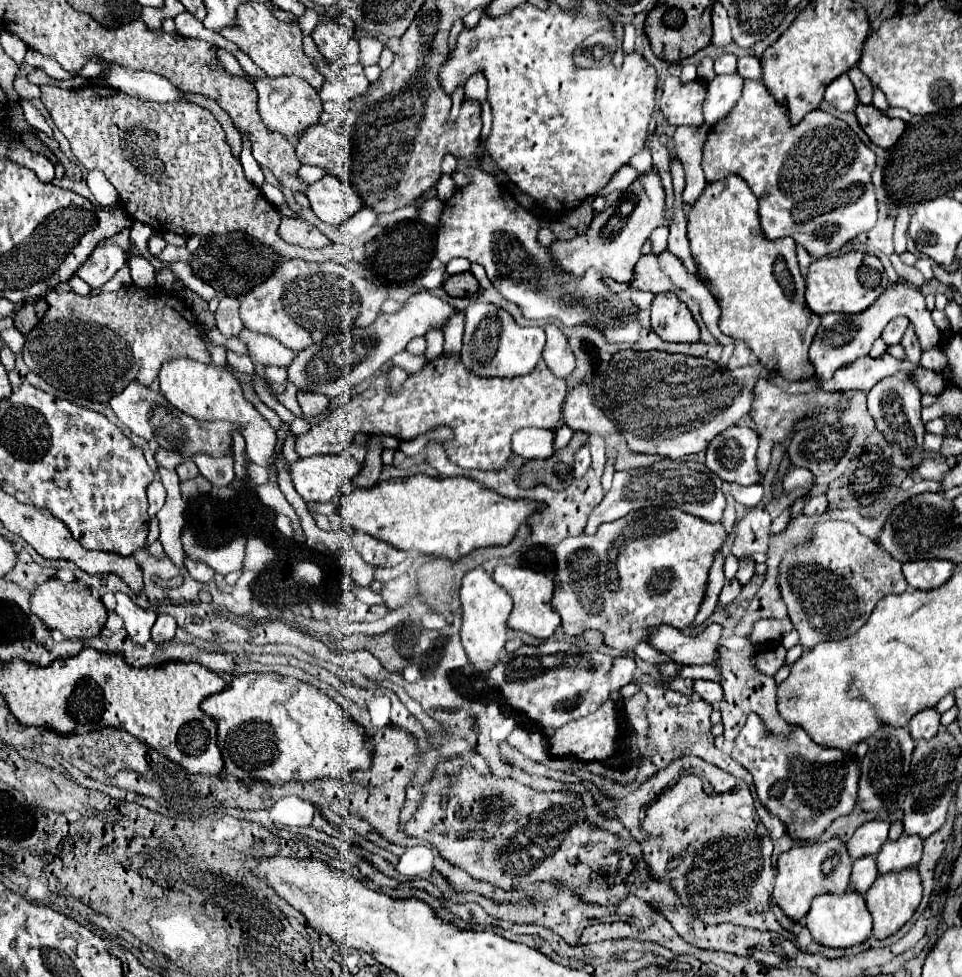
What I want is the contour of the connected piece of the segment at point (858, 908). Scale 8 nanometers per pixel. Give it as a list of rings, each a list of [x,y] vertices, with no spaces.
[[[848,890],[838,898],[830,894],[814,898],[812,908],[804,918],[804,926],[810,930],[814,942],[828,948],[852,948],[872,936],[872,918],[870,918],[870,912],[866,910],[864,896],[854,894],[854,890]]]

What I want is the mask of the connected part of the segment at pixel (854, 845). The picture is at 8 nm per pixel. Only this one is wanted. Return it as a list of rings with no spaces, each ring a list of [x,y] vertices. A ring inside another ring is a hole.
[[[878,820],[862,824],[846,844],[850,858],[856,860],[862,856],[876,856],[882,844],[888,840],[888,828],[890,828],[888,822]]]

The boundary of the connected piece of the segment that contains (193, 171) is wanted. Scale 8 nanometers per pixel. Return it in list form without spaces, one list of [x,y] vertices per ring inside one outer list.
[[[88,84],[76,90],[62,90],[56,86],[42,86],[42,102],[48,108],[54,124],[68,138],[72,152],[88,170],[102,170],[120,194],[122,208],[138,222],[148,224],[156,232],[174,232],[180,236],[210,236],[228,232],[246,232],[274,250],[282,258],[300,260],[342,260],[340,246],[332,244],[322,250],[308,250],[292,246],[278,238],[280,212],[266,202],[262,192],[244,178],[242,164],[232,156],[226,142],[226,132],[210,110],[192,102],[154,104],[130,98],[110,86]]]

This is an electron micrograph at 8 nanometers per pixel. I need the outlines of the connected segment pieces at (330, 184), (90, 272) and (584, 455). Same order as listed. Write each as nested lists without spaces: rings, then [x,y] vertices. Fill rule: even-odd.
[[[330,174],[310,184],[304,194],[310,200],[312,212],[322,222],[332,226],[340,226],[348,216],[362,208],[362,198],[358,198],[358,194],[354,194],[344,182]]]
[[[98,244],[88,260],[76,270],[76,276],[80,276],[92,288],[100,288],[124,266],[124,262],[126,254],[122,248]]]
[[[582,446],[582,448],[576,452],[574,476],[576,476],[576,478],[582,478],[588,468],[590,468],[590,448],[588,448],[588,446]]]

